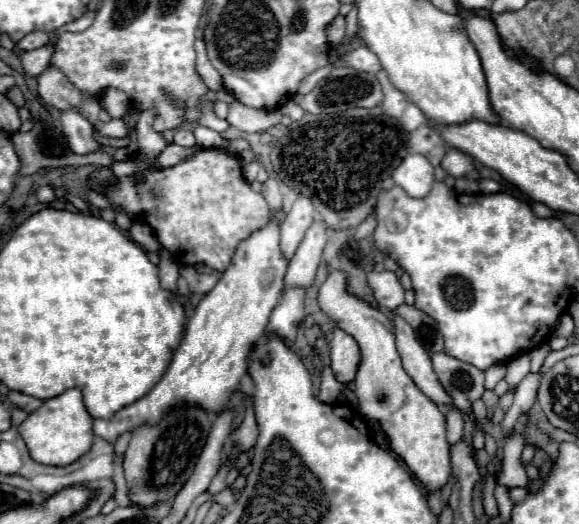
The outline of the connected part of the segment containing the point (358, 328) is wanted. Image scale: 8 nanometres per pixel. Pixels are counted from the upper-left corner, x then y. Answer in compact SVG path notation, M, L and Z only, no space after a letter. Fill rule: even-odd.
M340 271L328 275L318 295L320 309L332 315L340 329L350 333L360 345L362 359L354 379L354 391L360 399L360 413L366 419L376 419L388 435L390 449L404 459L408 469L422 481L428 491L438 491L446 485L450 469L450 443L446 441L446 417L408 377L396 351L392 321L370 307L356 295L346 291L346 277Z

